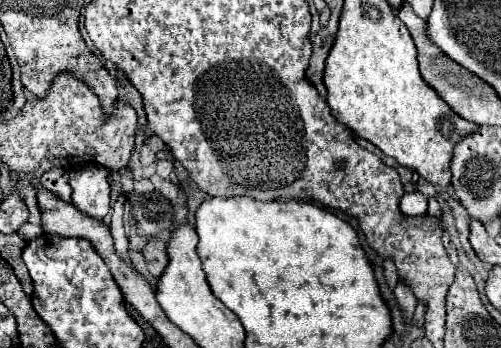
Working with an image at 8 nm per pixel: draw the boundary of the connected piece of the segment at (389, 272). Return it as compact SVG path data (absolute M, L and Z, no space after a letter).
M387 258L383 262L384 276L388 286L393 290L398 283L397 268L390 258Z

